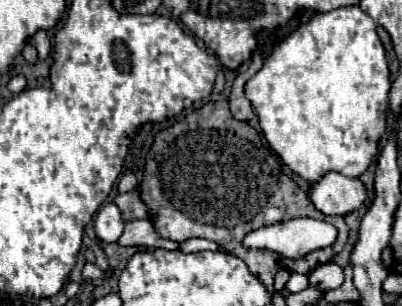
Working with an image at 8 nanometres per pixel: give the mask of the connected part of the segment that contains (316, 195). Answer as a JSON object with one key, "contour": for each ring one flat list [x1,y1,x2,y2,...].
{"contour":[[330,171,310,185,308,199,324,215,346,215,364,203,366,189,360,179]]}

